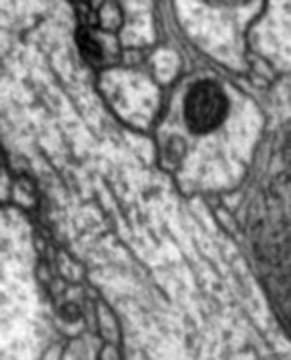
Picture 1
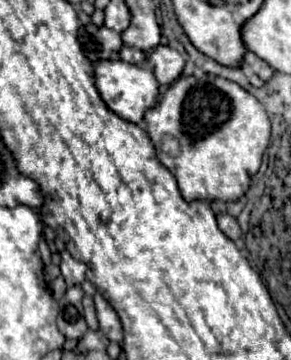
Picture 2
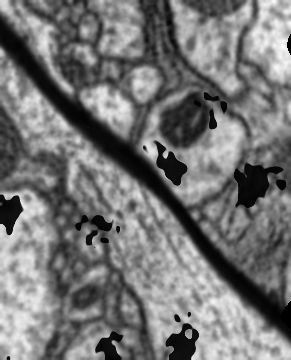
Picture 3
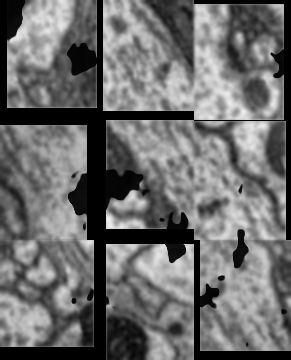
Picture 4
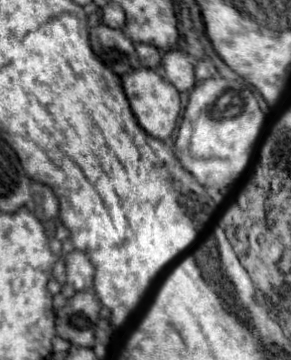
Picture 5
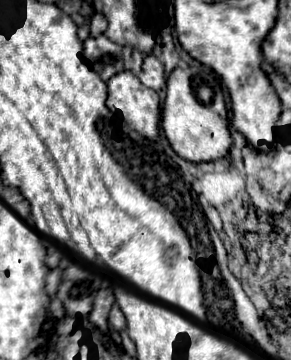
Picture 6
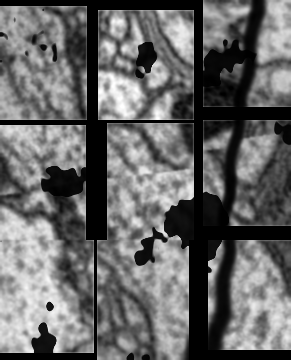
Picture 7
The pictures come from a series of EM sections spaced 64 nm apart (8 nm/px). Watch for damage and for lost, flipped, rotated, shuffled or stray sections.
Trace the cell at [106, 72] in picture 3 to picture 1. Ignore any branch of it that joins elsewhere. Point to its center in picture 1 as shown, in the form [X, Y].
[130, 57]

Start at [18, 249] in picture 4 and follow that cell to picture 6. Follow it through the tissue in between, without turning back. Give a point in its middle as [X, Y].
[99, 23]

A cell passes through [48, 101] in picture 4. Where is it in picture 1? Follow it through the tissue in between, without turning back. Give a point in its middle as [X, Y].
[226, 219]

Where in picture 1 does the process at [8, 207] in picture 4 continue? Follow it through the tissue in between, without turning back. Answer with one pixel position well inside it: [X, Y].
[109, 326]

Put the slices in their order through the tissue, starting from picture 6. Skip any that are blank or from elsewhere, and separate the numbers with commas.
6, 5, 3, 1, 2, 7, 4

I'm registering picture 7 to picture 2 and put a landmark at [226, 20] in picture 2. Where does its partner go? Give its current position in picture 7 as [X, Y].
[226, 18]

